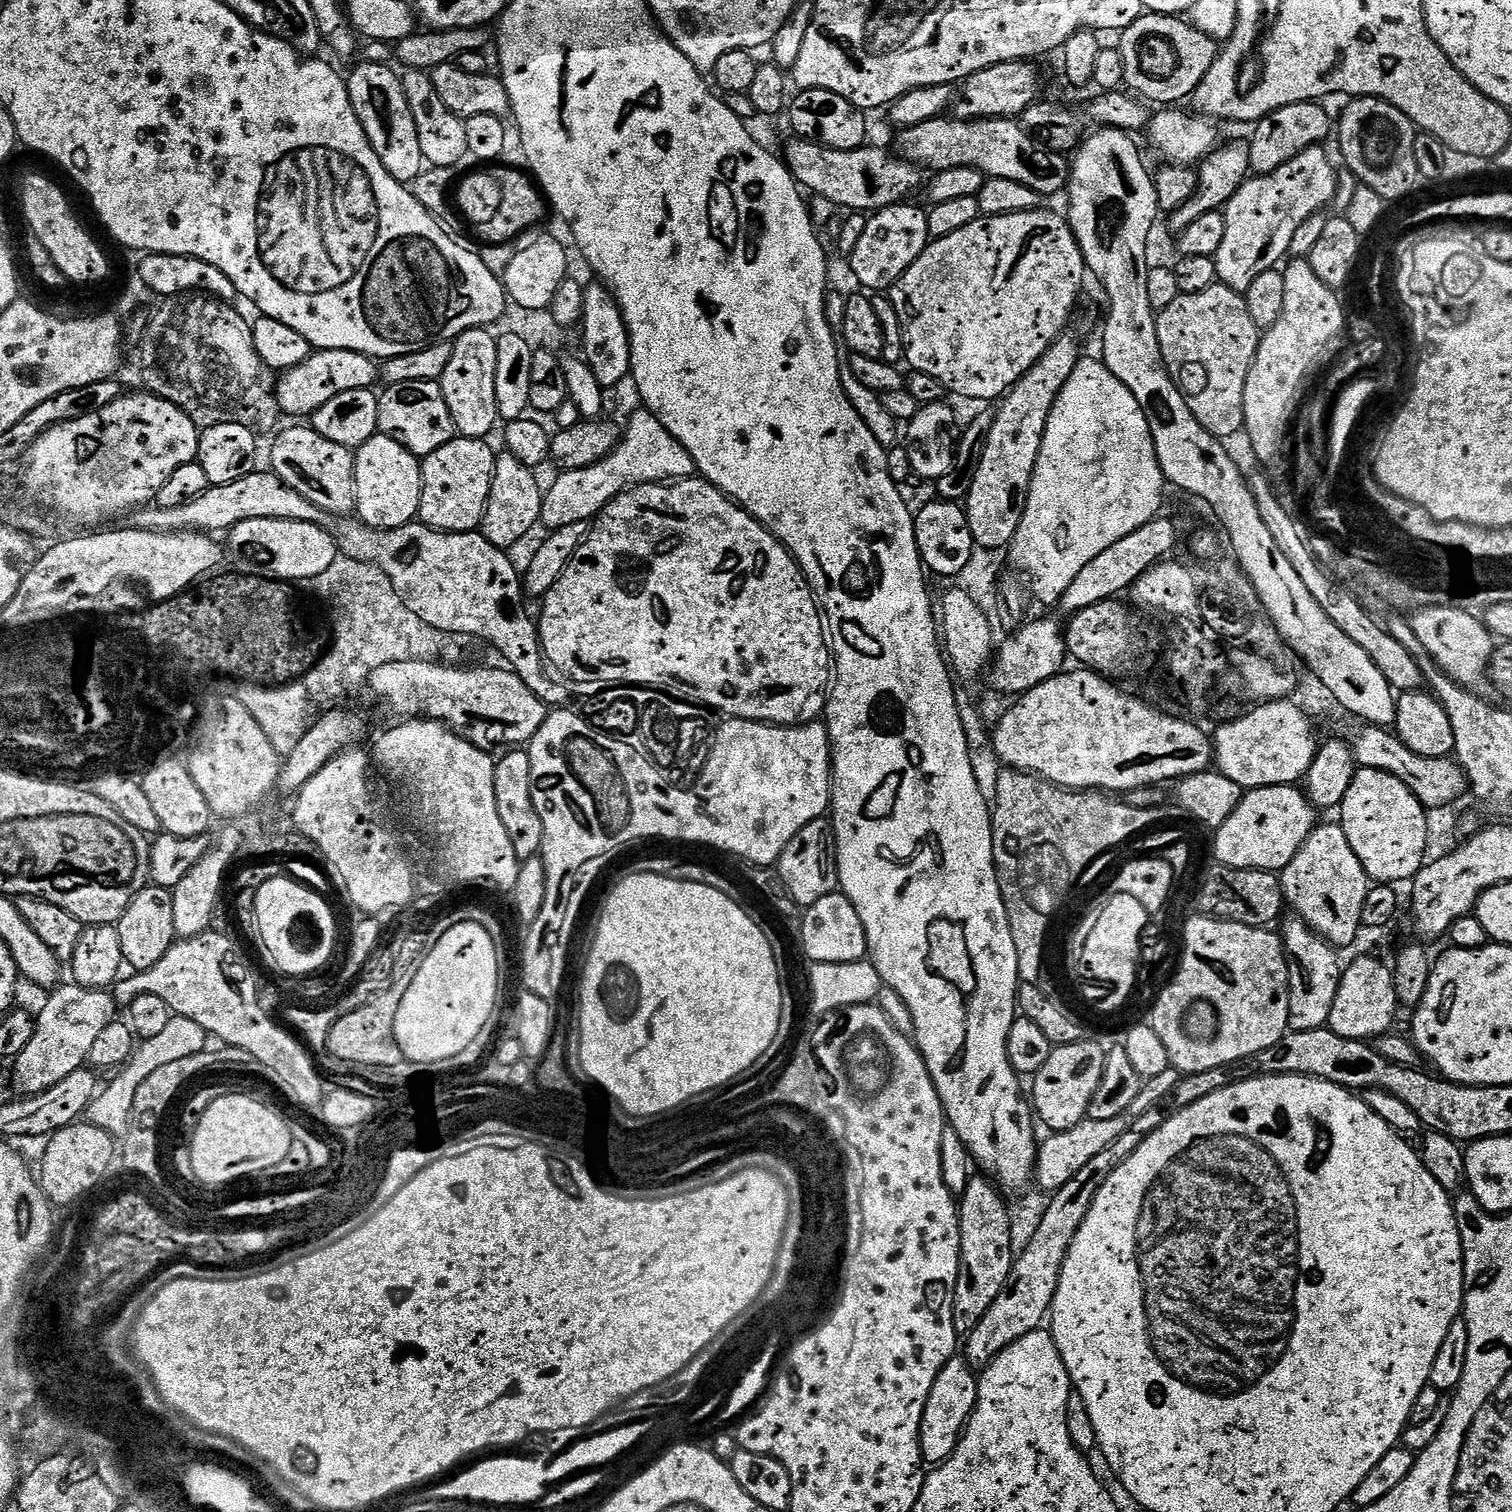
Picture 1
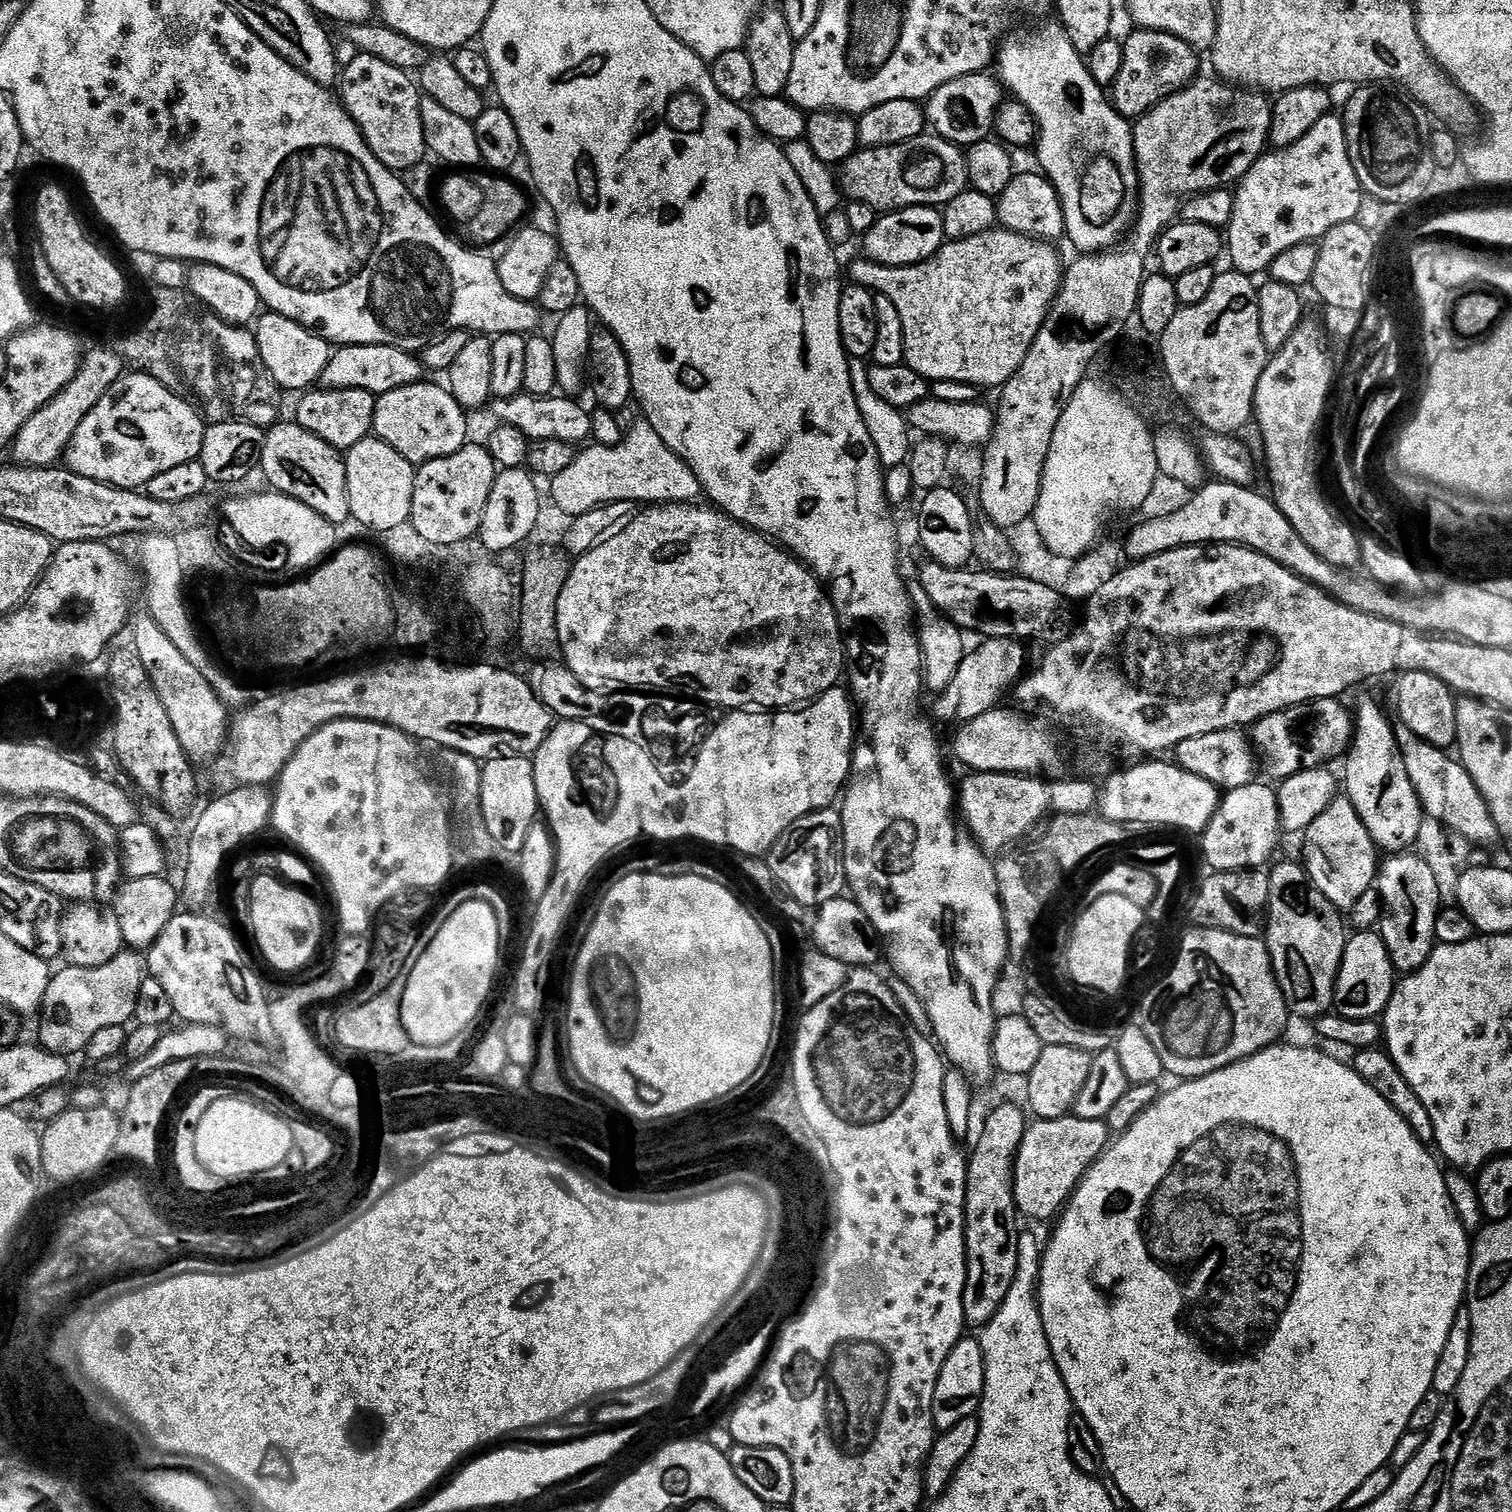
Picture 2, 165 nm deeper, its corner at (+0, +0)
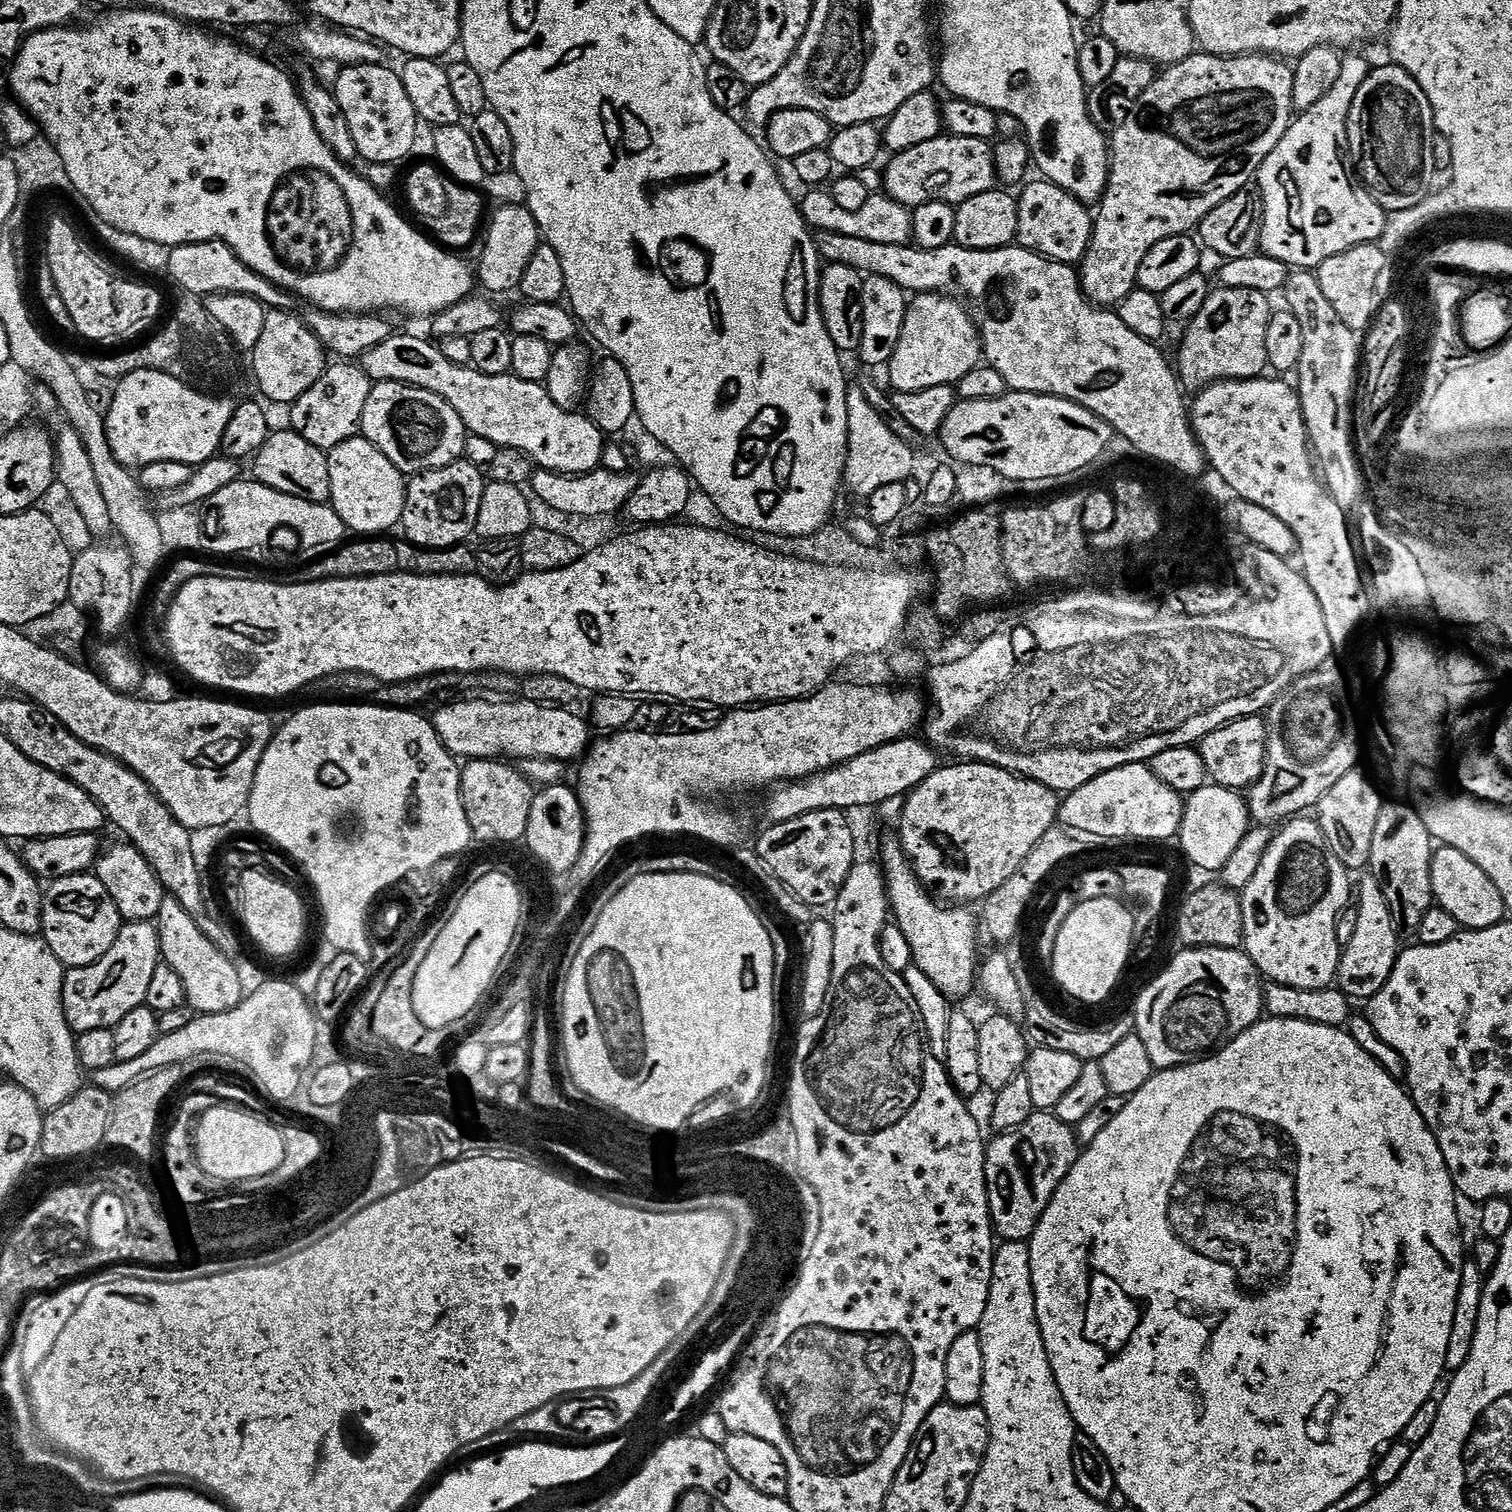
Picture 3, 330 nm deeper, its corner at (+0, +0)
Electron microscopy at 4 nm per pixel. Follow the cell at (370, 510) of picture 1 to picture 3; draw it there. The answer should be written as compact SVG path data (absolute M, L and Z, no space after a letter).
M357 434L351 440L342 442L338 447L328 452L328 465L330 466L330 486L332 487L332 499L330 501L337 514L343 518L347 529L356 531L364 538L372 538L377 534L388 534L392 527L399 525L404 518L404 507L408 497L408 486L405 473L394 464L374 444Z

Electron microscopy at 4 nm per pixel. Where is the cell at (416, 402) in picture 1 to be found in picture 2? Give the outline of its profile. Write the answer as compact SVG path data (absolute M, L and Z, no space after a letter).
M421 382L407 384L376 397L374 422L375 435L398 450L414 466L446 458L469 443L468 420L465 409L452 396L447 387Z

